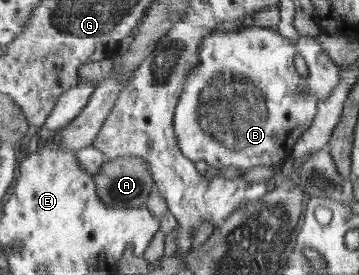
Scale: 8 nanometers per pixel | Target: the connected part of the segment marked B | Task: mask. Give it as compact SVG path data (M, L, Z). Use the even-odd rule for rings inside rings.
M260 26L241 27L238 32L230 33L229 35L210 34L202 42L199 56L199 63L188 73L185 90L182 92L177 110L175 111L174 127L182 153L194 163L205 161L207 166L210 165L216 171L230 166L236 167L238 171L242 172L250 171L254 166L268 168L268 170L272 170L274 181L276 182L280 175L280 166L284 164L286 156L290 155L290 152L291 154L293 153L293 147L297 144L297 141L310 129L310 126L313 125L314 118L317 118L318 104L321 101L327 100L329 96L333 94L334 87L338 85L338 81L342 81L341 67L337 66L328 54L324 54L324 48L318 43L316 36L299 36L296 43L292 44L290 40L280 36L276 29ZM298 54L304 59L308 70L307 74L302 74L302 72L298 70L298 66L296 66L296 56L298 56Z

